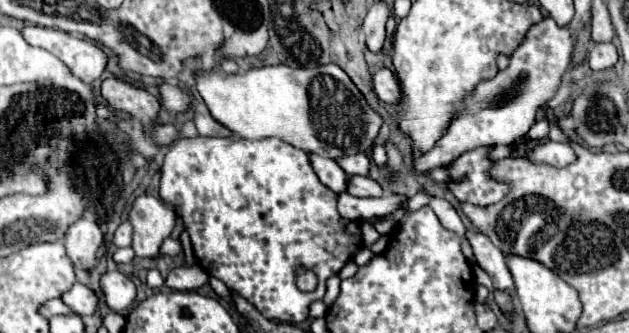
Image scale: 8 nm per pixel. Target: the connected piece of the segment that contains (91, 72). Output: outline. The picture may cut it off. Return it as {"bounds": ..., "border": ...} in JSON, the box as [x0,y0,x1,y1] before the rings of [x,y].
{"bounds":[20,25,106,84],"border":[[[28,25],[20,33],[24,35],[26,43],[56,53],[56,57],[72,71],[72,75],[85,84],[102,77],[106,67],[106,55],[98,45],[58,29],[38,25]]]}

